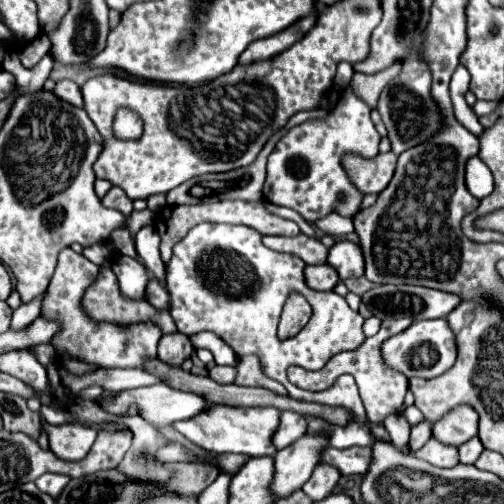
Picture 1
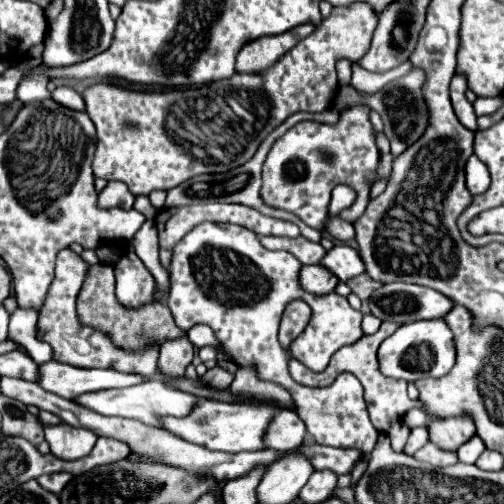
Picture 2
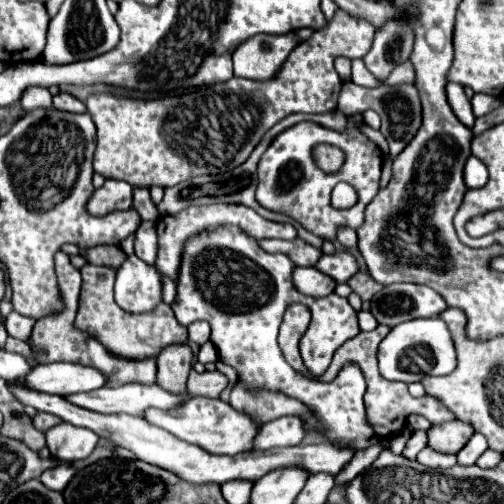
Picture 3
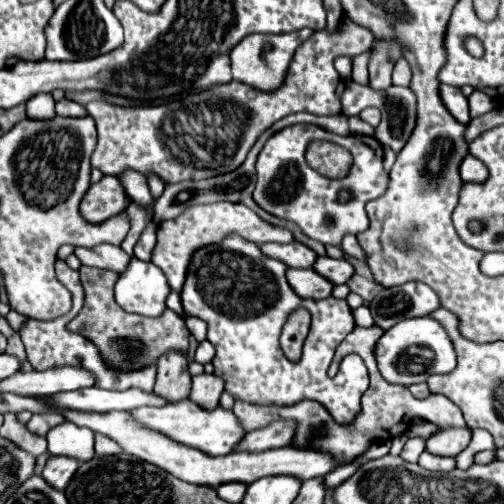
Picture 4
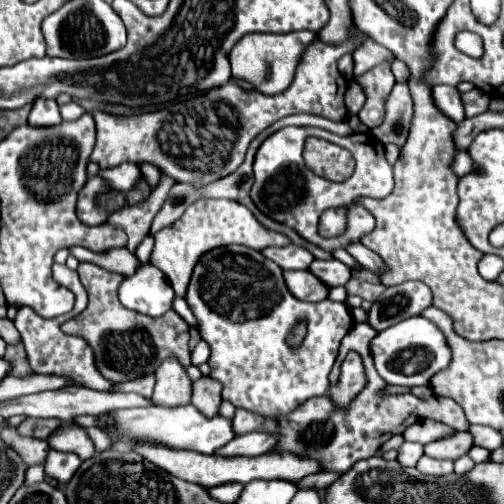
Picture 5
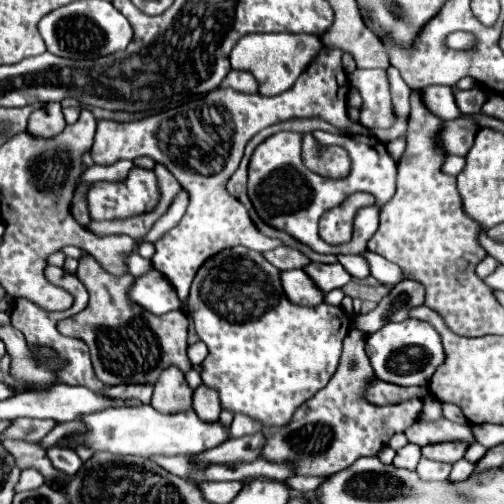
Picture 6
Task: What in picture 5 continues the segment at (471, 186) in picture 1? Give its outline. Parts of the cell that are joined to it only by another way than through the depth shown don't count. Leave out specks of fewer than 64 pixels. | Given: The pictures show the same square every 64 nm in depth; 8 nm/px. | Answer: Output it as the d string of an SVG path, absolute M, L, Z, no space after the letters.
M458 152L456 160L454 160L454 172L456 174L468 174L474 170L474 162L470 160L468 152Z

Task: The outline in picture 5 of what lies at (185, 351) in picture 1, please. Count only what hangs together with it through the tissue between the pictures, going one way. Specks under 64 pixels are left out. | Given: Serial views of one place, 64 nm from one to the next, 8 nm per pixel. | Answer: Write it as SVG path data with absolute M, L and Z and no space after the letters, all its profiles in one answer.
M164 360L164 364L156 370L156 386L152 402L164 408L176 408L190 404L192 398L192 382L186 370L176 364L176 360Z

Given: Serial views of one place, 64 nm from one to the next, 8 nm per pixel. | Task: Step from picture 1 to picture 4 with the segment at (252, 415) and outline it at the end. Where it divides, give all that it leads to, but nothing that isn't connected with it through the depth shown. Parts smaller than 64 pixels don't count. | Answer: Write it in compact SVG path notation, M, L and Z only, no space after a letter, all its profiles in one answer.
M182 400L176 404L166 404L160 408L136 408L128 412L134 420L138 420L142 426L156 430L164 436L168 436L170 440L176 440L178 444L186 444L190 448L200 448L204 454L210 456L222 456L222 454L230 454L232 448L240 442L240 438L244 436L242 426L238 424L236 416L230 410L224 408L216 408L212 412L192 404L192 400Z

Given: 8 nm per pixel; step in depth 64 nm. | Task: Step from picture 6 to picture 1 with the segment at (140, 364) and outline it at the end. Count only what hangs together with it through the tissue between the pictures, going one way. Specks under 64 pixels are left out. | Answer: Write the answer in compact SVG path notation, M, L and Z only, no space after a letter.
M100 266L100 272L96 276L96 280L86 288L84 292L84 298L82 298L82 308L86 312L86 316L90 320L96 320L96 322L108 322L108 324L116 324L118 328L122 330L128 330L132 324L140 324L140 322L152 322L156 326L160 326L162 334L174 334L178 332L176 330L176 324L170 316L168 310L158 310L154 308L152 304L144 302L144 300L124 300L120 296L120 290L118 290L118 280L112 272L110 266Z

